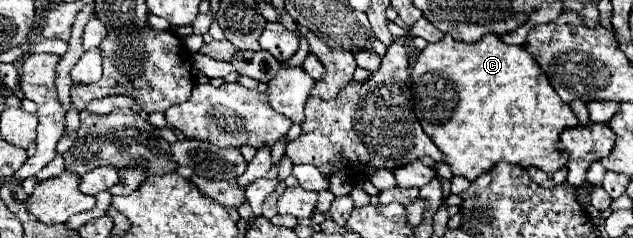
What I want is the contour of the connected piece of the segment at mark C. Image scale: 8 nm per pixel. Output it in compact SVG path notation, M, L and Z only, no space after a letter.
M486 34L474 44L456 42L450 36L444 36L440 42L428 44L420 52L410 80L414 92L414 112L424 132L446 156L446 164L454 176L464 176L472 182L482 172L494 168L500 160L522 168L534 166L546 174L566 166L566 156L556 150L556 142L560 132L578 126L578 120L570 112L570 106L560 100L554 88L550 88L550 82L542 76L542 70L522 46L508 46L496 34Z

